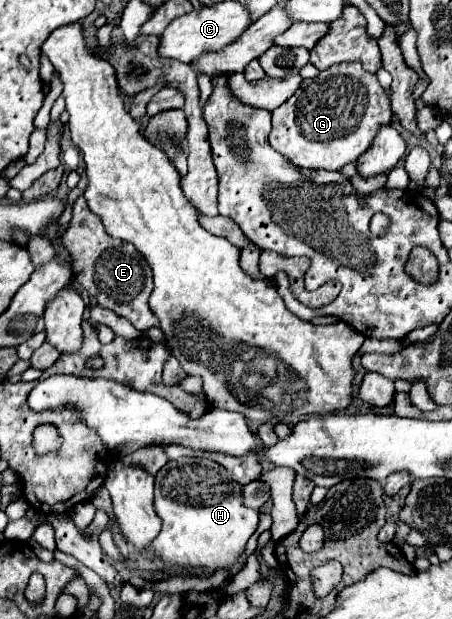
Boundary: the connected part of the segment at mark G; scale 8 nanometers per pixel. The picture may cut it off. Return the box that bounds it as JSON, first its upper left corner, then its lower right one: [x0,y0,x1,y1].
[270,63,392,171]

